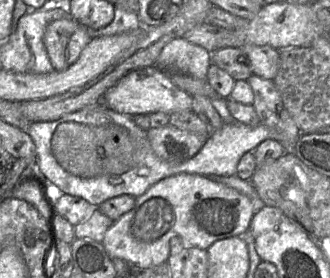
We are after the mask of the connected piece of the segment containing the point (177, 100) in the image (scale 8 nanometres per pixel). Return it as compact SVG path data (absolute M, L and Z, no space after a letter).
M154 65L133 70L123 76L105 92L101 102L125 115L150 115L155 112L172 114L192 109L193 97L175 86L165 70Z

